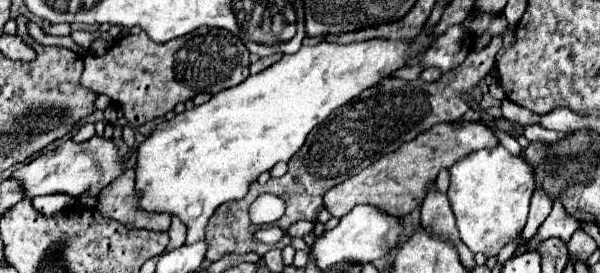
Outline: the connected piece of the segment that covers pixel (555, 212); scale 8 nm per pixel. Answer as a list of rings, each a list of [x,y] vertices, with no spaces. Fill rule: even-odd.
[[[560,200],[554,201],[551,213],[528,242],[528,250],[535,250],[540,242],[552,236],[560,237],[567,244],[575,230],[580,228],[580,222],[570,216],[560,203]]]

